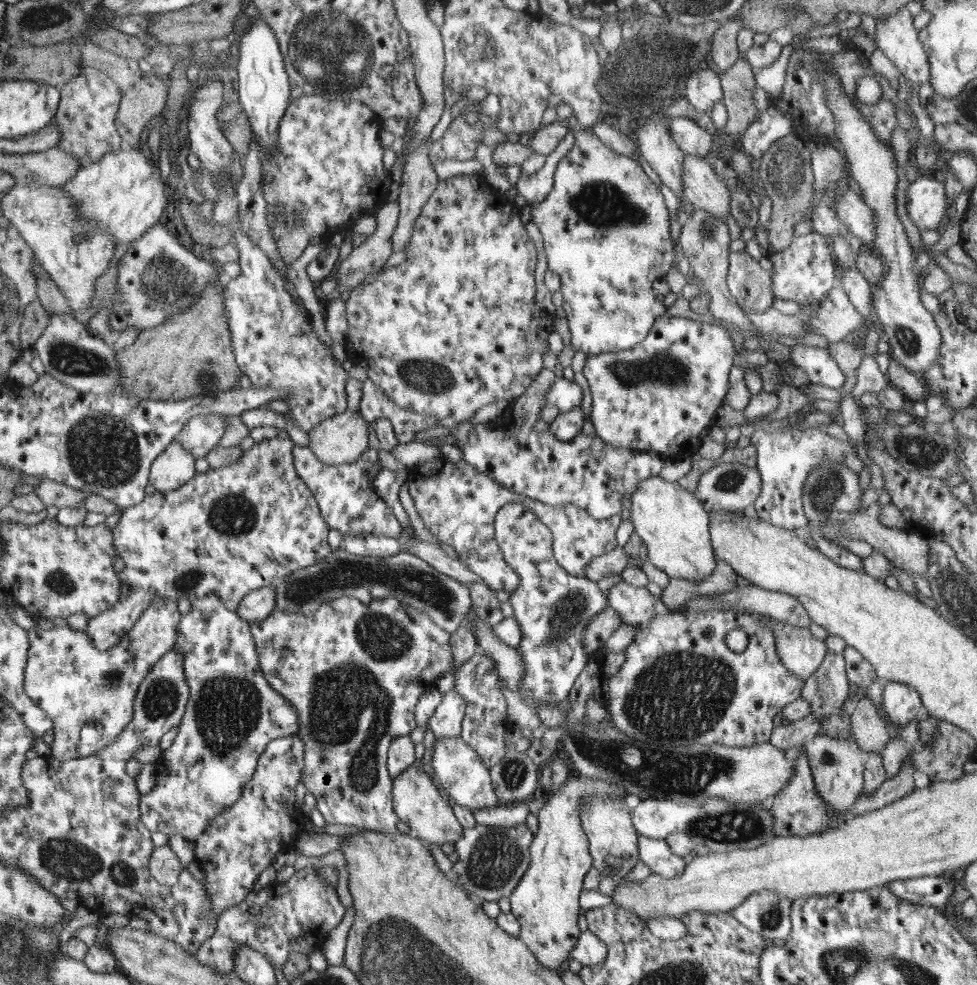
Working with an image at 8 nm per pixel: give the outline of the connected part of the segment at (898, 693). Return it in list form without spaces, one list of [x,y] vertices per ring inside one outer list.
[[[886,682],[883,693],[882,711],[885,720],[906,726],[923,710],[920,694],[898,682]]]

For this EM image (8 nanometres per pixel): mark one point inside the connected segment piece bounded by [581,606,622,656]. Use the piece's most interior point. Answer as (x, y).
(607, 622)

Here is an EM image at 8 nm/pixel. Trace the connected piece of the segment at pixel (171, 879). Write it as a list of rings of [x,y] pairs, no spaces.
[[[168,845],[154,848],[150,860],[151,874],[164,886],[174,886],[181,881],[185,870],[178,855]]]

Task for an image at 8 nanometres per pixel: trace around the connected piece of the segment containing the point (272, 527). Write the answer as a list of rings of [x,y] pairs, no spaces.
[[[279,436],[255,442],[254,446],[243,451],[240,454],[240,458],[233,464],[220,466],[220,468],[216,469],[210,468],[204,473],[196,473],[186,484],[176,490],[165,493],[156,491],[152,495],[147,495],[146,500],[140,502],[140,504],[122,509],[117,523],[111,528],[117,557],[115,558],[115,571],[122,581],[128,584],[132,593],[124,600],[124,603],[115,605],[108,612],[100,614],[98,617],[89,618],[84,632],[90,638],[92,646],[96,646],[98,650],[106,650],[119,644],[124,637],[128,636],[135,623],[139,621],[139,617],[144,613],[148,603],[156,598],[169,598],[169,600],[177,602],[181,598],[188,598],[193,601],[216,596],[224,603],[224,606],[236,611],[244,598],[252,591],[257,591],[264,586],[270,586],[277,578],[289,576],[291,573],[300,571],[308,566],[315,566],[325,556],[328,557],[332,552],[332,546],[328,546],[328,542],[326,542],[330,527],[323,518],[319,506],[316,506],[316,500],[314,500],[312,492],[307,487],[307,483],[300,478],[299,472],[296,470],[295,455],[292,454],[292,449],[295,448],[295,445],[290,438],[283,439]]]

